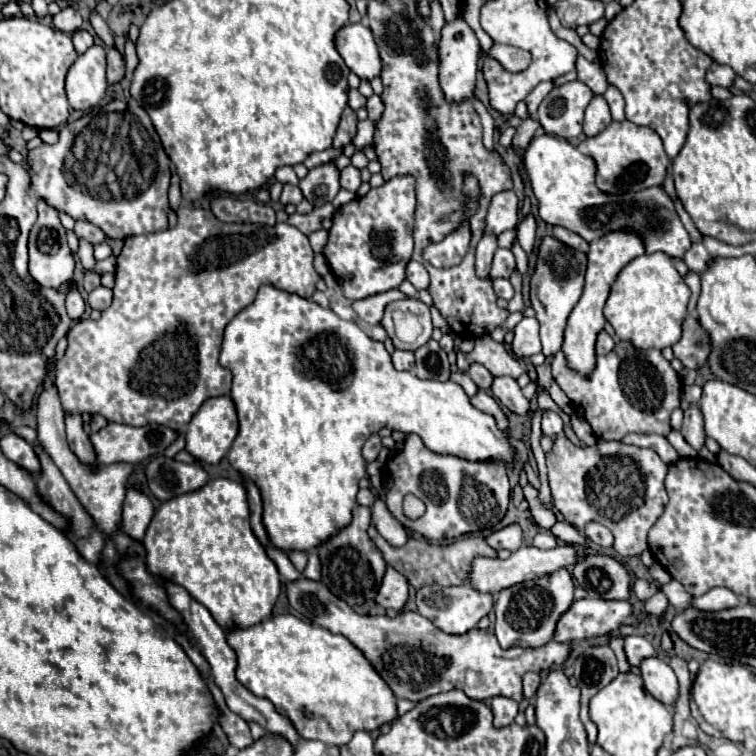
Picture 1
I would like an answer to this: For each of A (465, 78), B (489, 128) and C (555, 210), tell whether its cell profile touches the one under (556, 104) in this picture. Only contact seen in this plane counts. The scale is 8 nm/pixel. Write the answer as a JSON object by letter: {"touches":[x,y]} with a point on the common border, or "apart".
{"A":"apart","B":"apart","C":{"touches":[559,136]}}

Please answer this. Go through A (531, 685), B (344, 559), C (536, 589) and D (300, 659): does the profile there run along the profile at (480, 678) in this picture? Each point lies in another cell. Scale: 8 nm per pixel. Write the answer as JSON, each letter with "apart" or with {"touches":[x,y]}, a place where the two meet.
{"A":{"touches":[524,675]},"B":{"touches":[334,594]},"C":{"touches":[515,646]},"D":{"touches":[360,650]}}

